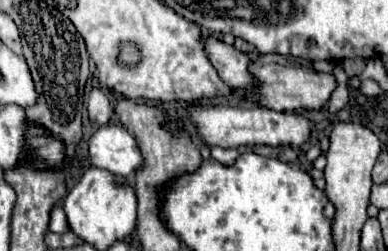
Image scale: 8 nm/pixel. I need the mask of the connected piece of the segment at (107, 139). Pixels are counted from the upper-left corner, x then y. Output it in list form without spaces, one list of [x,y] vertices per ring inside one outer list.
[[[103,125],[89,139],[89,161],[119,177],[133,177],[143,167],[135,137],[123,125]]]

